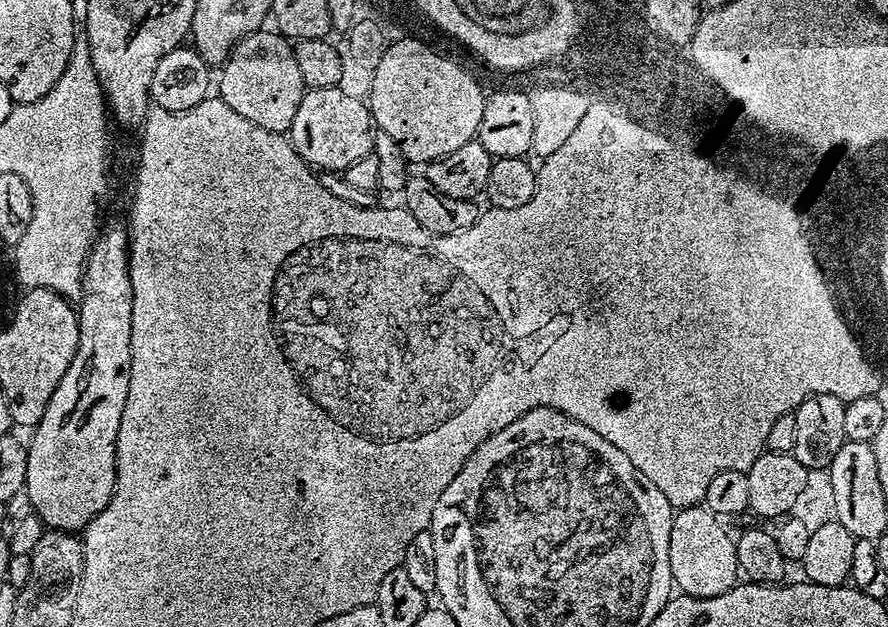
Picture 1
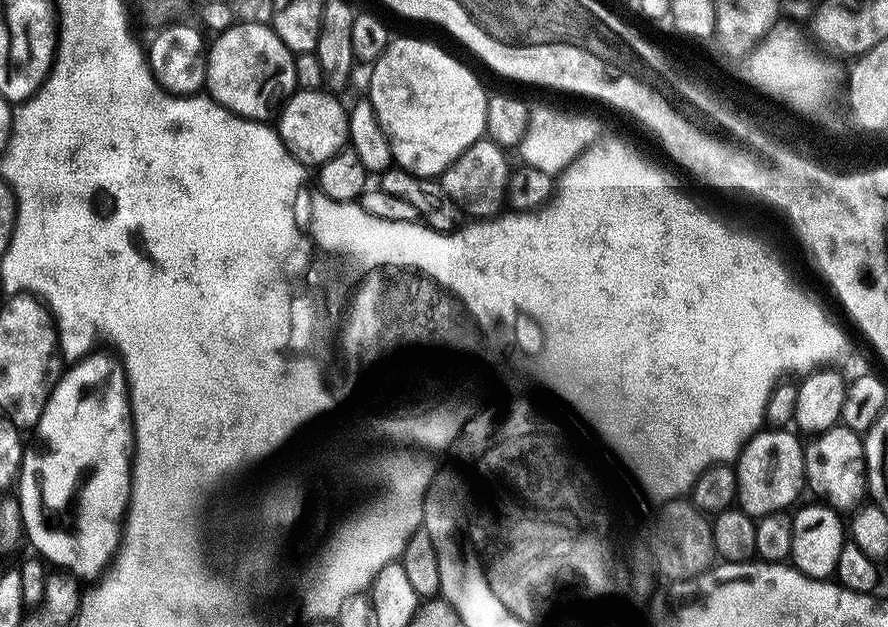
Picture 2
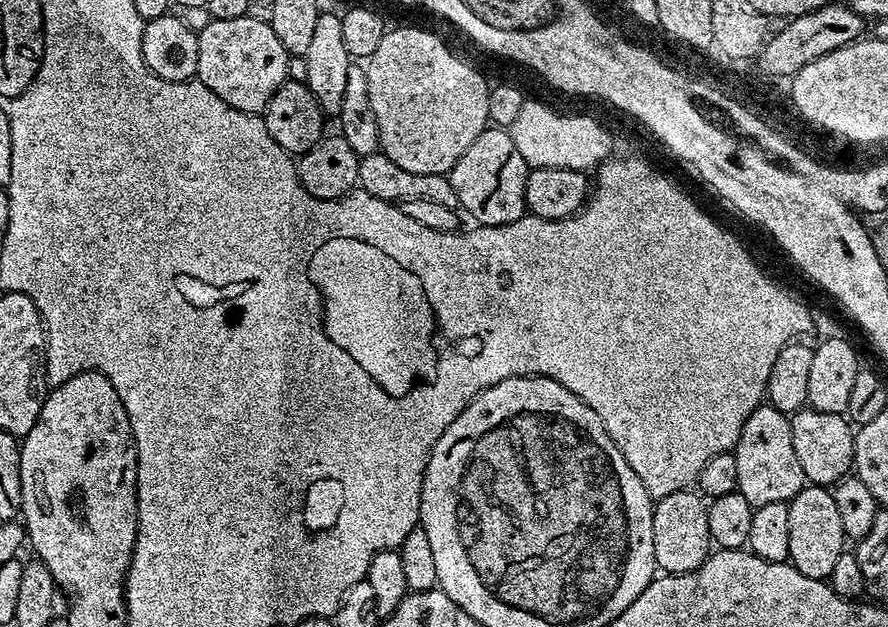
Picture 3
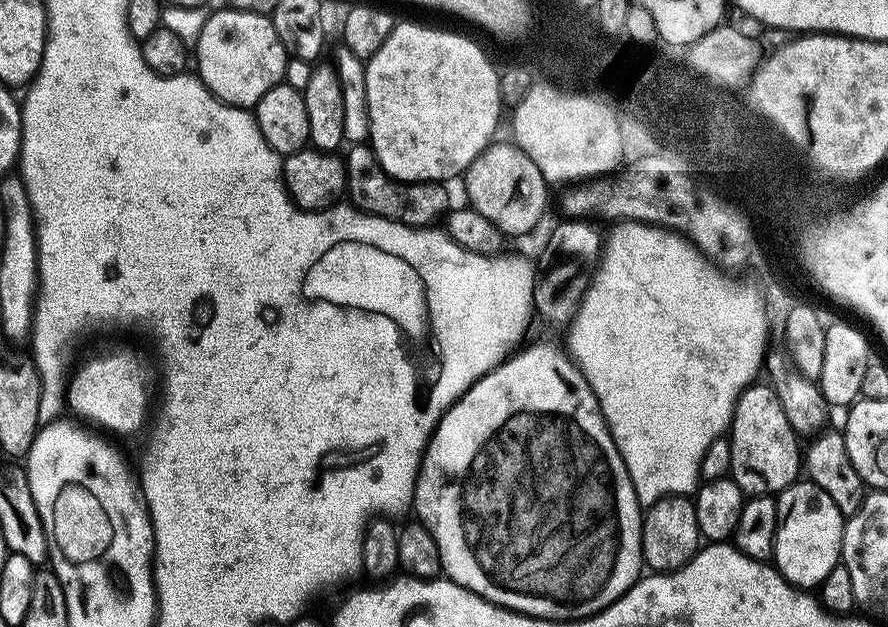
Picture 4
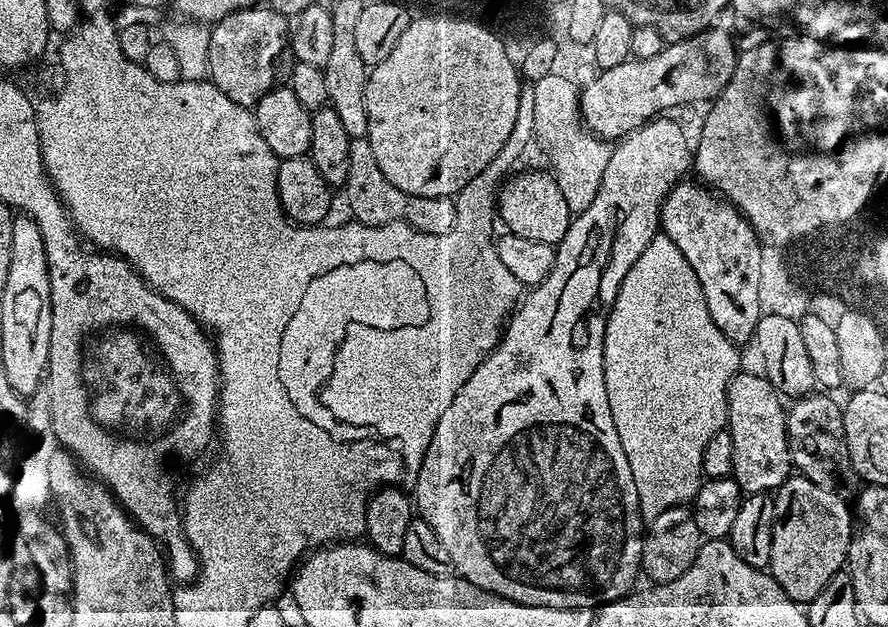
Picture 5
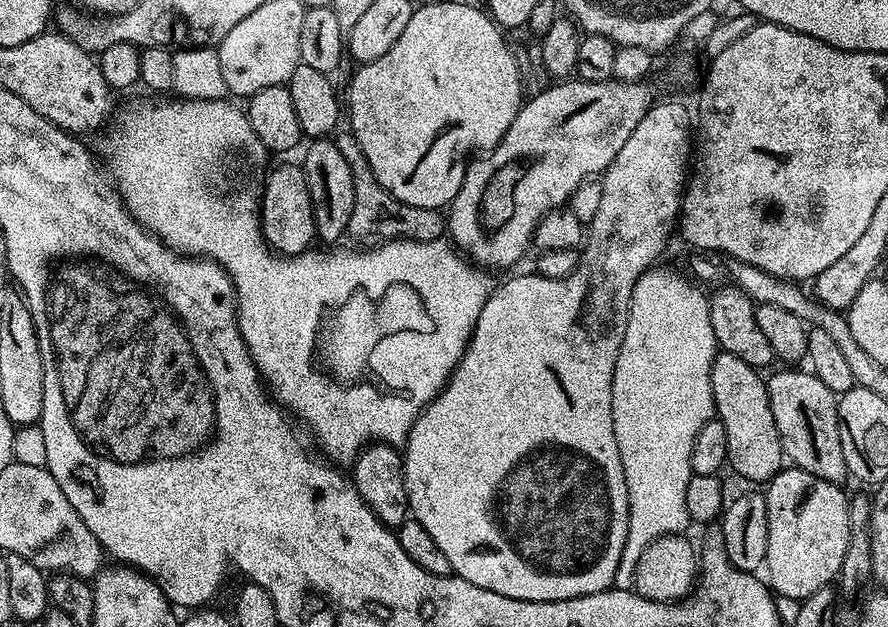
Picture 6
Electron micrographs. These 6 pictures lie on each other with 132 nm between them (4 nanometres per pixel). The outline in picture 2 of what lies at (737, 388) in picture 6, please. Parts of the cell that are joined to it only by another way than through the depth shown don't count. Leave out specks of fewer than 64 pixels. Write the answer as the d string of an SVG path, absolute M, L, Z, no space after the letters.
M761 430L740 451L734 464L736 498L740 511L747 516L759 518L791 509L797 503L795 500L799 498L800 491L806 488L804 478L805 445L802 440L800 444L799 438L801 439L792 430Z

